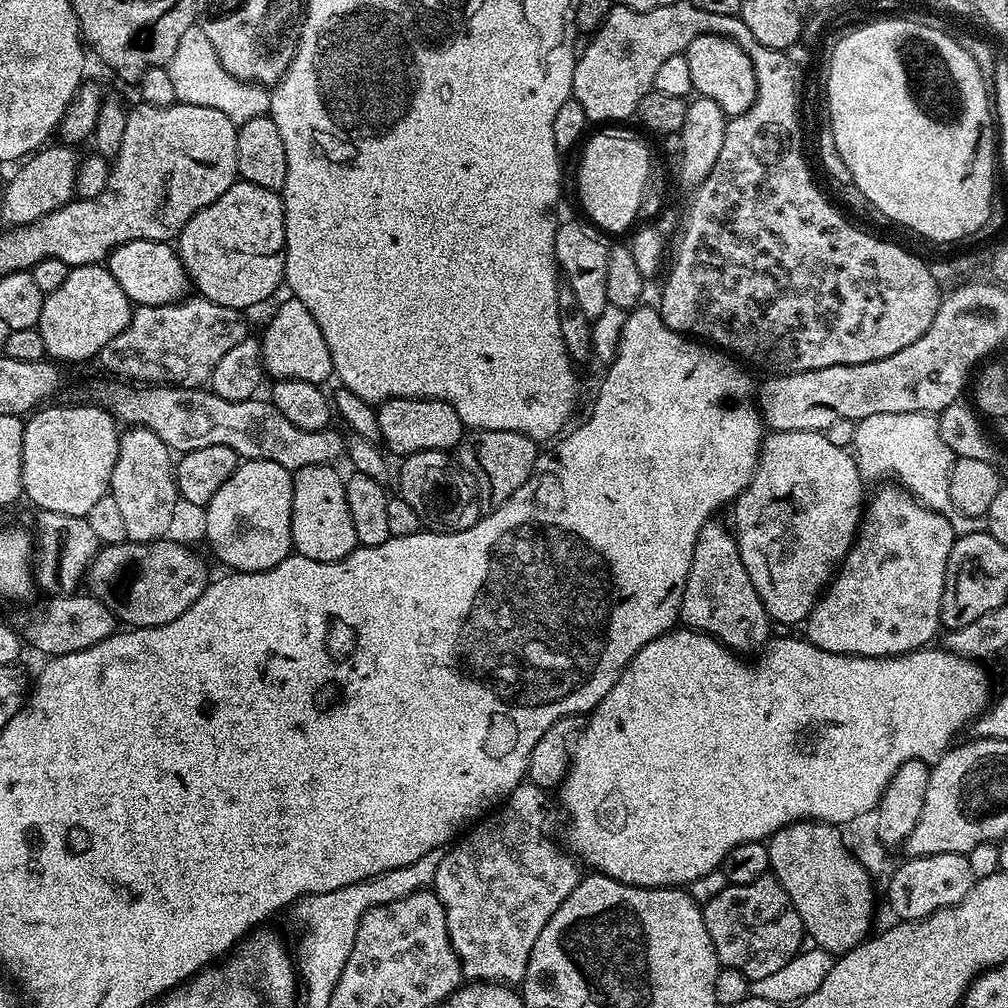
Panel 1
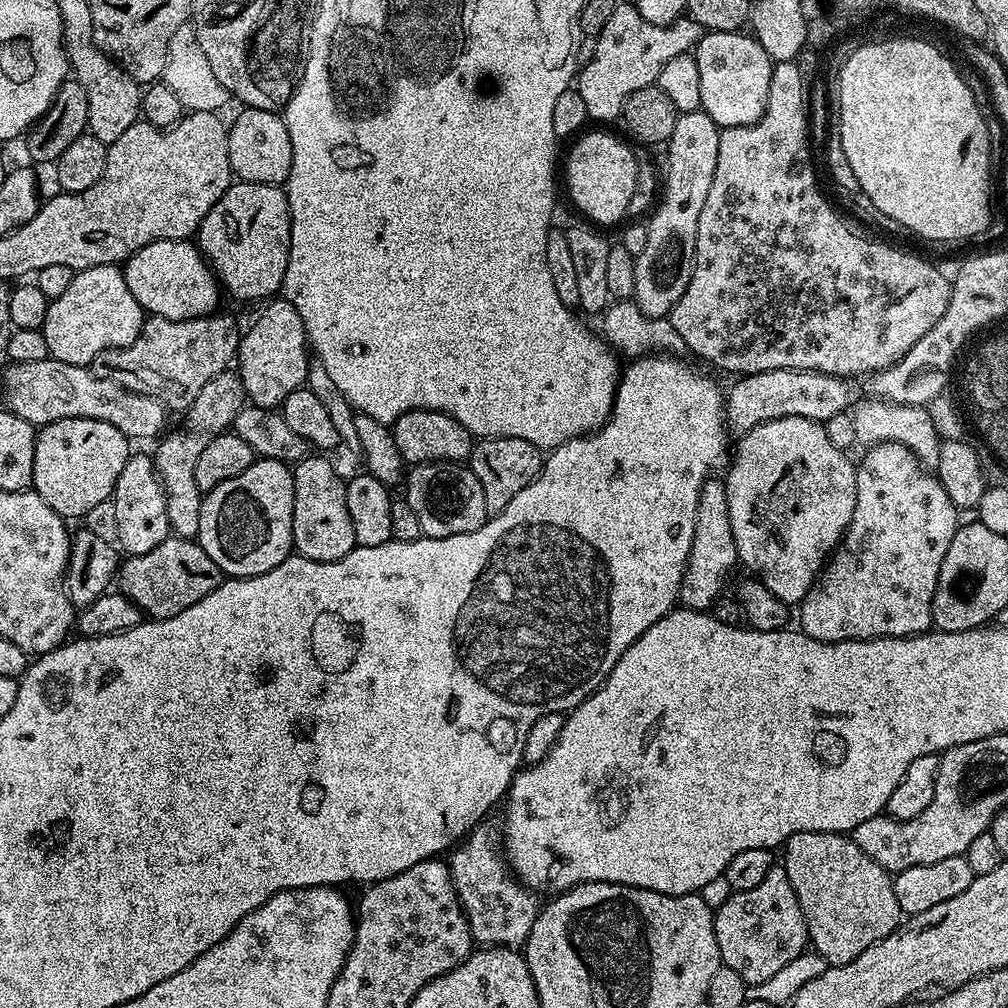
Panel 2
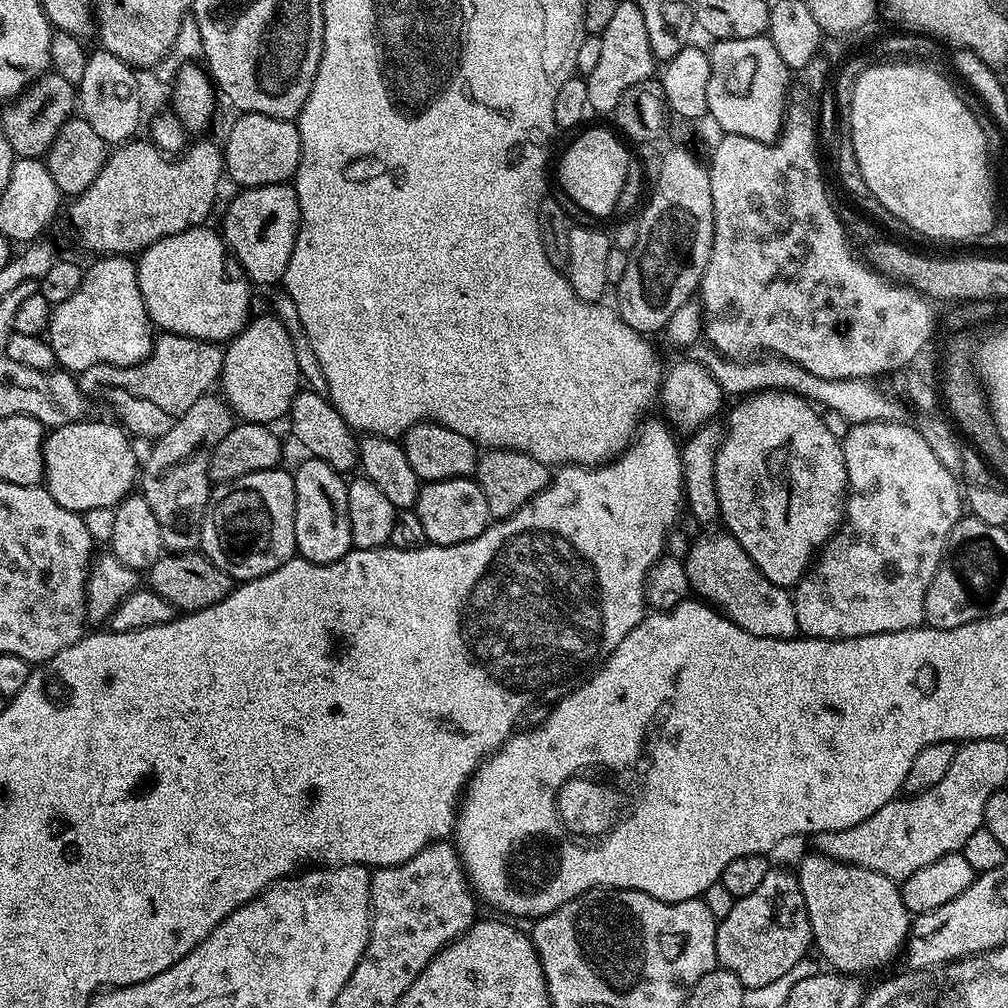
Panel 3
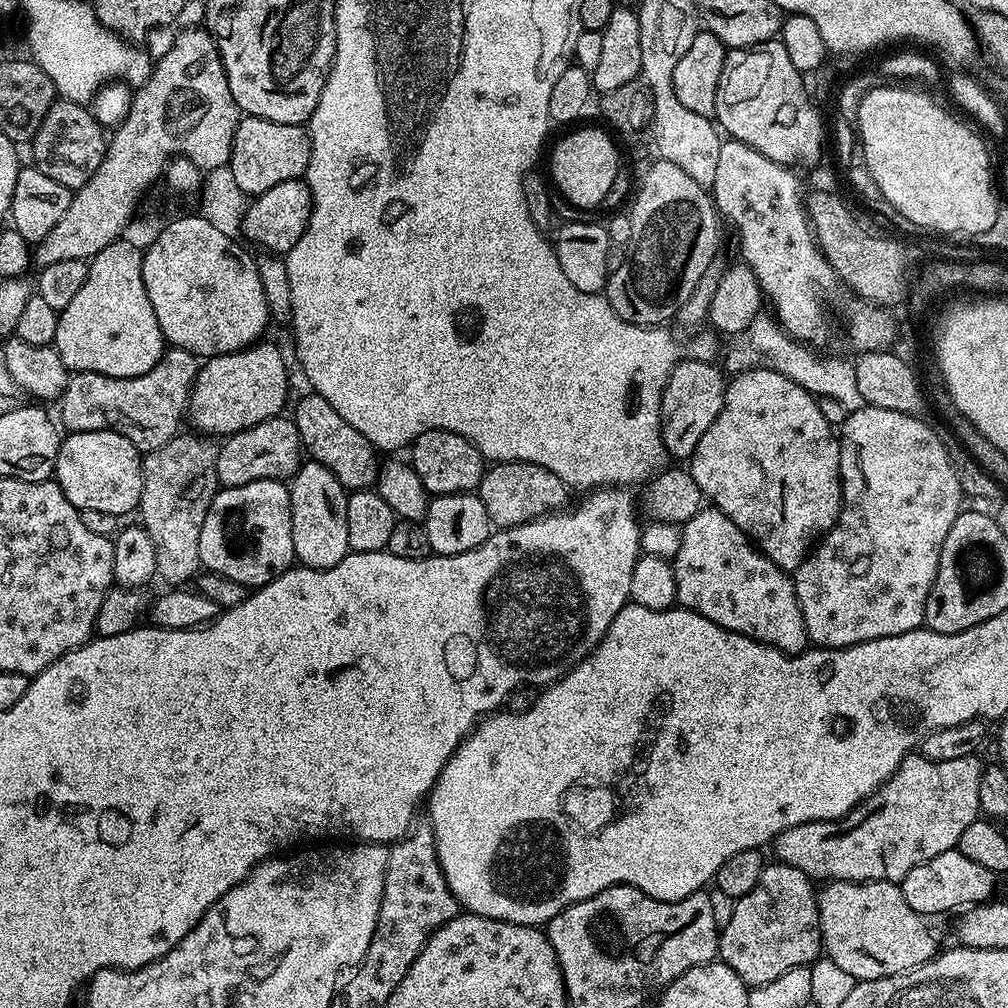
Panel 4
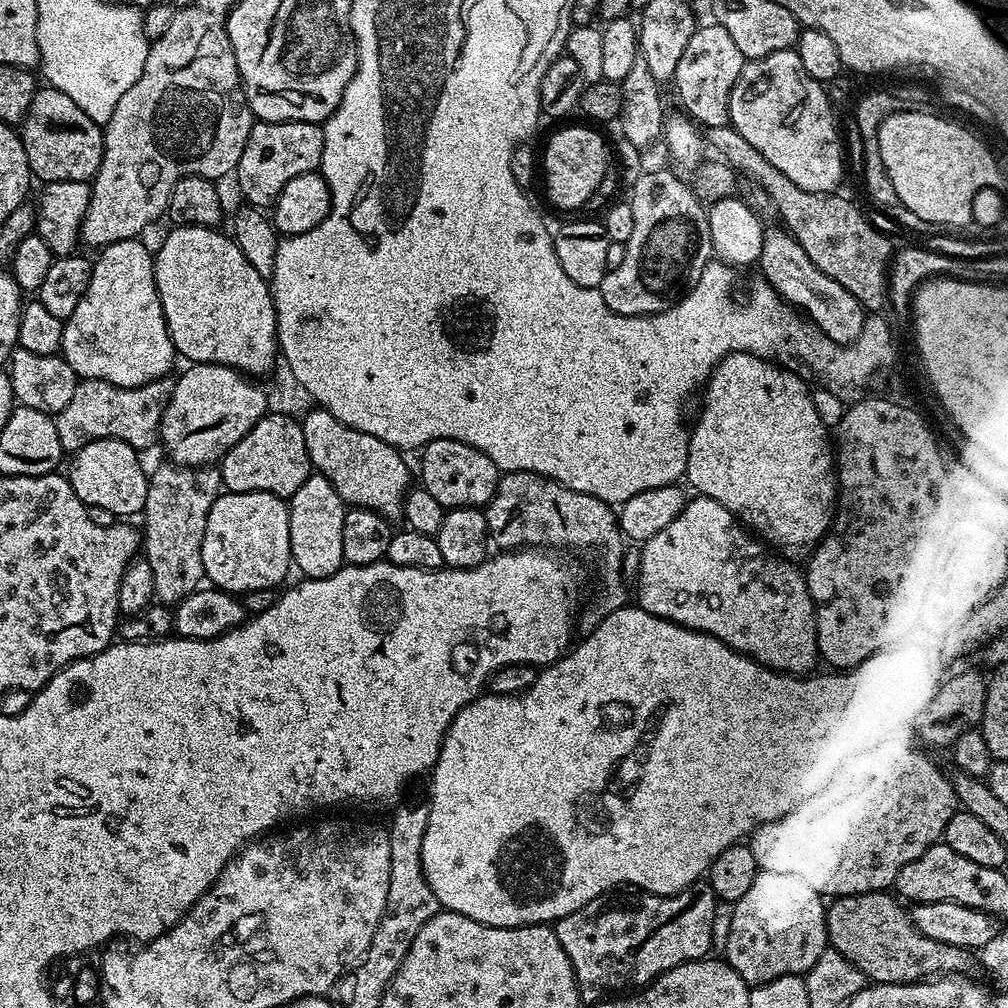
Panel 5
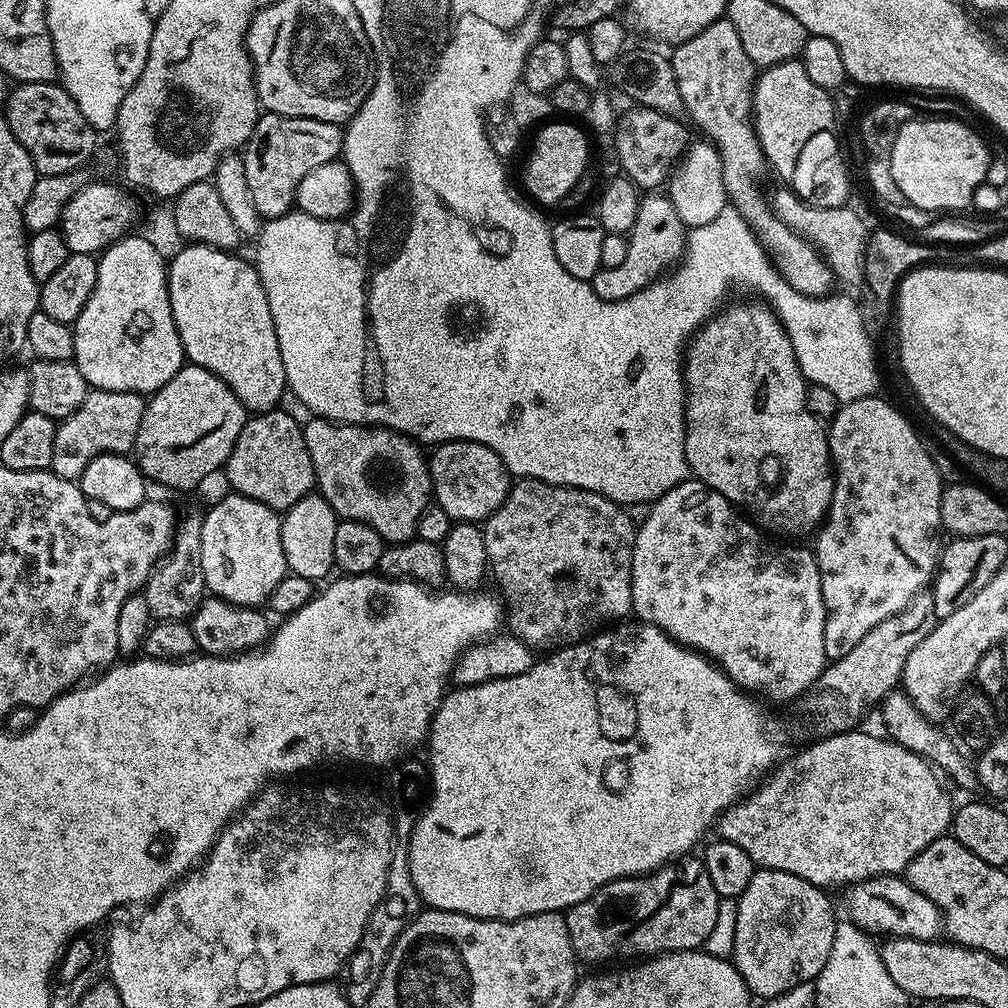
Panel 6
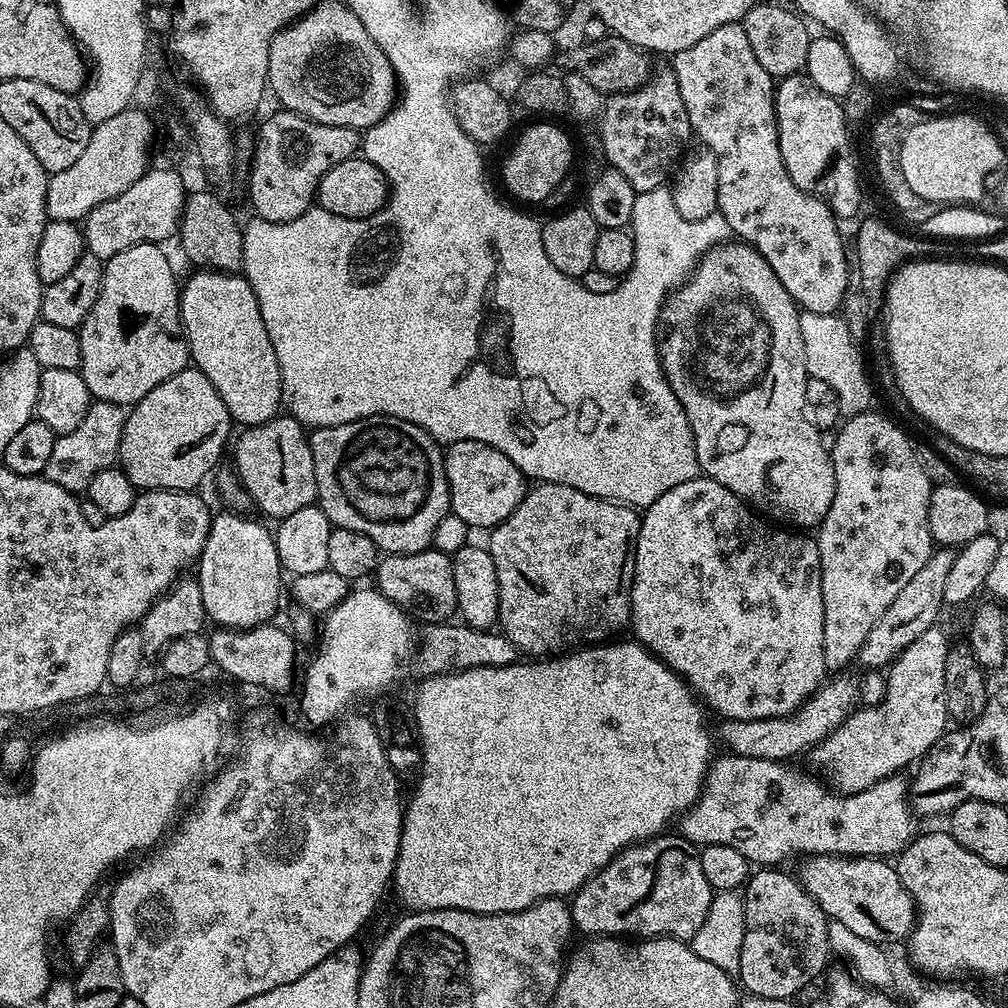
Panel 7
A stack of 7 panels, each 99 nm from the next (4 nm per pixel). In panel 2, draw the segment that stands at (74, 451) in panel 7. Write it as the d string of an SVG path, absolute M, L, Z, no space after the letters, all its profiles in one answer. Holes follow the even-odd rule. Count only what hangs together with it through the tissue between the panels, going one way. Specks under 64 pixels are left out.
M213 314L199 316L189 320L171 320L161 316L148 316L144 322L143 330L125 348L111 348L102 350L90 365L92 372L98 378L106 378L110 382L118 382L118 386L128 388L131 392L153 396L155 400L161 400L164 407L173 413L183 413L198 398L202 386L210 382L218 374L229 371L233 367L240 351L241 329L236 329L236 324L228 316Z

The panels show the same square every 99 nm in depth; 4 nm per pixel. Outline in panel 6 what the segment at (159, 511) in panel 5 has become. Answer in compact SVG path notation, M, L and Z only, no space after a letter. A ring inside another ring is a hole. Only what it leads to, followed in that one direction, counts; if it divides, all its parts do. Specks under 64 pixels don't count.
M197 516L179 517L176 525L176 536L172 547L153 568L147 584L142 589L146 606L150 606L150 617L157 620L188 620L196 608L204 601L206 589L202 574L202 526L203 519Z

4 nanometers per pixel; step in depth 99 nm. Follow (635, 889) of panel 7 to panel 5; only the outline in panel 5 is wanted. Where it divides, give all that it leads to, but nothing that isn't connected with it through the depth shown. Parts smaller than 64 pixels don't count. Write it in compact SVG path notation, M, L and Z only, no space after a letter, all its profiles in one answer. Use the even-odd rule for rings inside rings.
M697 882L673 896L659 896L643 890L613 890L602 893L594 902L586 902L582 910L566 914L555 921L554 927L570 966L574 966L574 978L580 987L580 998L585 1005L623 993L625 990L639 990L651 984L666 970L691 960L703 960L713 951L714 914L718 901L714 890L707 882Z

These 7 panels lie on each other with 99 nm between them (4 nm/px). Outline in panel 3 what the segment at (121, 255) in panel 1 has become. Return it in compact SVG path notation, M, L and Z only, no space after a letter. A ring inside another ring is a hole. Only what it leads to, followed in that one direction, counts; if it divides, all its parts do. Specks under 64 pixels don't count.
M209 226L182 230L182 234L170 234L139 253L136 260L138 286L142 290L142 302L148 317L161 333L173 332L186 338L198 338L209 342L227 342L234 339L253 315L253 285L236 257L228 251L224 237Z

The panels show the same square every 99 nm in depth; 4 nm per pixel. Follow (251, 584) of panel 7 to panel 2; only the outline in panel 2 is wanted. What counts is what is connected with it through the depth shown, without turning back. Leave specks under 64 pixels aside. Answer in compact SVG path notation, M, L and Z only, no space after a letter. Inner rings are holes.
M257 458L242 474L223 480L201 499L195 539L225 577L257 576L293 555L293 518L292 468L283 460Z

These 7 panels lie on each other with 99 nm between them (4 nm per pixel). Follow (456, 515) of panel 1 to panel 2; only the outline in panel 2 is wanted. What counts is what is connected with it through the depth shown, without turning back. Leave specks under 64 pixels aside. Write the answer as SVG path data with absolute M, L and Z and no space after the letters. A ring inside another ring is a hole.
M437 462L434 464L413 464L407 469L402 481L403 499L414 510L418 522L422 525L422 537L429 540L450 538L454 534L470 534L478 530L490 518L486 510L486 494L482 494L482 482L472 473L471 467L460 462Z

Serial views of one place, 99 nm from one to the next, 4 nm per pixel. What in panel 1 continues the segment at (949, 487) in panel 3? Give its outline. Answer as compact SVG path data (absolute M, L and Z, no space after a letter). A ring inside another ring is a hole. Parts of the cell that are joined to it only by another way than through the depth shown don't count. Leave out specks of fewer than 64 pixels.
M880 486L876 493L871 493L866 507L862 512L859 529L856 533L856 539L852 542L852 549L844 555L840 561L835 576L832 577L832 583L828 585L826 591L816 601L811 614L807 620L803 621L803 635L814 646L826 650L830 654L846 654L847 656L901 656L907 652L916 652L919 648L929 647L936 636L936 631L941 631L940 611L942 610L942 594L944 593L944 583L946 582L946 566L950 558L950 550L954 546L958 535L953 521L943 512L935 512L926 507L925 504L919 504L909 493L905 492L899 486Z

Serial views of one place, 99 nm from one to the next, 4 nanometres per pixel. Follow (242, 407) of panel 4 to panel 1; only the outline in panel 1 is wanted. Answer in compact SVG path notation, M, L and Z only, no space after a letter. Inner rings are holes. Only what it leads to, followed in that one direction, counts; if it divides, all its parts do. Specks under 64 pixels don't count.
M287 298L280 304L280 309L272 316L272 321L264 328L264 336L259 337L264 370L269 377L276 380L301 380L311 384L327 385L327 380L333 379L332 359L330 358L330 346L326 346L326 338L322 338L322 330L318 322L314 322L314 314L302 306L295 298Z

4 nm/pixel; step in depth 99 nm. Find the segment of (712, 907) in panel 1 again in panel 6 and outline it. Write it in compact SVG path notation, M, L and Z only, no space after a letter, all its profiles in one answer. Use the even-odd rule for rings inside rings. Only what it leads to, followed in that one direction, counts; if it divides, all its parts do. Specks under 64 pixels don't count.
M757 867L750 886L735 901L736 921L732 927L732 951L730 959L738 974L746 982L753 997L771 998L799 984L815 981L826 964L834 941L838 916L828 901L829 893L816 884L806 882L789 872L773 868Z

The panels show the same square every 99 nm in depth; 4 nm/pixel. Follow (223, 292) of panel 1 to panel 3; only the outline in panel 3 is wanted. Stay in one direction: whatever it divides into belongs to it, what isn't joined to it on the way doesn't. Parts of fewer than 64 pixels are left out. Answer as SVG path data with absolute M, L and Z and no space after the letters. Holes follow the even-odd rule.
M291 183L271 184L237 191L237 196L228 204L224 212L224 228L222 235L228 251L236 257L236 261L244 268L249 281L253 285L276 284L284 279L284 271L290 262L290 254L294 254L294 242L300 229L300 207L295 187Z

